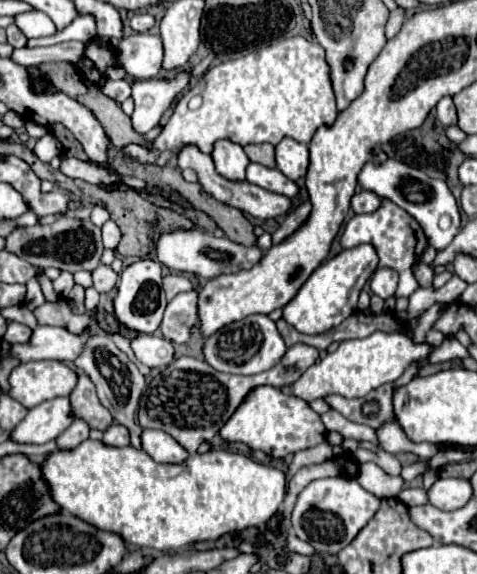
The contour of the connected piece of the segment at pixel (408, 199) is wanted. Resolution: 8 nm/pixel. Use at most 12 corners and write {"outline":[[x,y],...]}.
{"outline":[[395,159],[367,161],[359,185],[417,219],[435,251],[461,229],[443,179]]}

